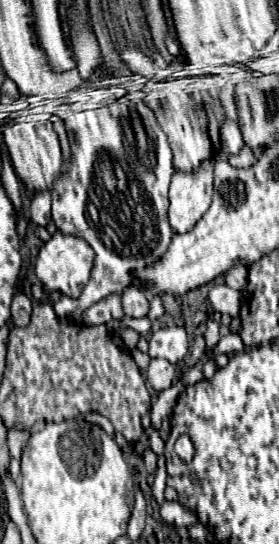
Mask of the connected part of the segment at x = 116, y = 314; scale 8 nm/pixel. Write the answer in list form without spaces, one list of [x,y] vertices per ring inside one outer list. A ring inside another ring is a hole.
[[[110,295],[108,299],[98,301],[96,305],[88,307],[82,313],[82,319],[88,325],[102,325],[102,323],[108,323],[108,321],[120,319],[120,317],[124,317],[122,305],[120,305],[120,295]]]

